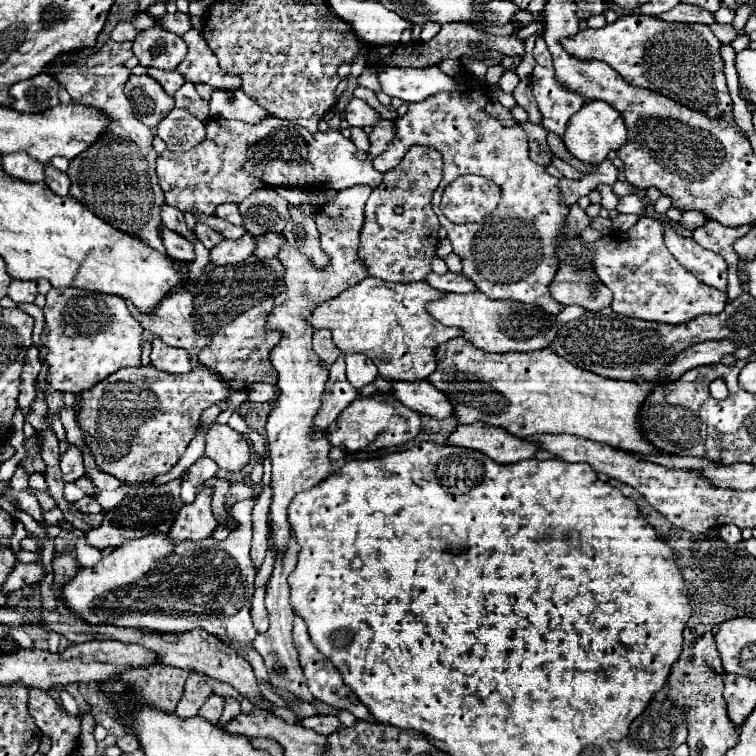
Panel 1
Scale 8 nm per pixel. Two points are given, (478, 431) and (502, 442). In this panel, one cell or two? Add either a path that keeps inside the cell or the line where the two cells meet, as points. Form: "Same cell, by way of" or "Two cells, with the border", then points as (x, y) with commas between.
Same cell, by way of (490, 439)

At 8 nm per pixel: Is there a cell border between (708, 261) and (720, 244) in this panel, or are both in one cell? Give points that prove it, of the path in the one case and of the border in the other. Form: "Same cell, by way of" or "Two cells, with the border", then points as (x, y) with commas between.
Two cells, with the border (693, 237), (693, 240), (699, 246), (712, 250), (715, 254), (719, 254), (719, 256), (725, 259), (728, 266), (727, 293)

